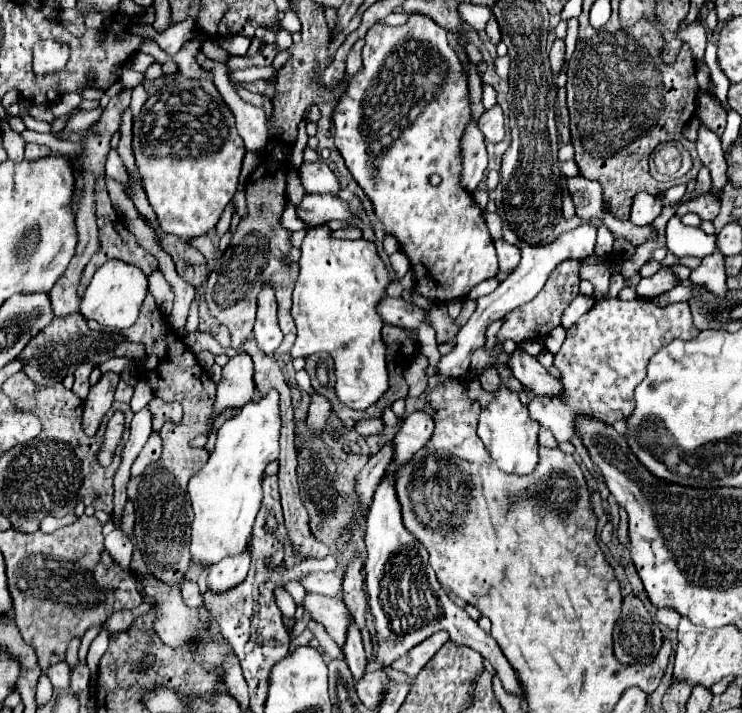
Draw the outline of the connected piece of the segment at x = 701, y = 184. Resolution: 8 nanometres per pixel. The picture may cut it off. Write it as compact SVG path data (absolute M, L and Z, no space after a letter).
M702 166L698 176L696 178L696 187L692 192L686 192L683 198L680 200L679 204L683 204L690 199L695 198L695 196L706 193L712 187L712 179L709 170Z

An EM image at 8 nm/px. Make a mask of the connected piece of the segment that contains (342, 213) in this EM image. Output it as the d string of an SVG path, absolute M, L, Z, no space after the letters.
M306 194L296 206L296 214L308 228L326 224L334 218L348 220L354 216L350 214L346 202L332 194Z

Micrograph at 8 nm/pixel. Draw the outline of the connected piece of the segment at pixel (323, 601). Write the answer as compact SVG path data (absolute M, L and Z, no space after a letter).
M306 594L302 600L302 608L310 614L312 620L320 622L324 630L332 636L332 640L342 646L346 640L346 628L350 624L348 608L342 596L322 596L322 594Z

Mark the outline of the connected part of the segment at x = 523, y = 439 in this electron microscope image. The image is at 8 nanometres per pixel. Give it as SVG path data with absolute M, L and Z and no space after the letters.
M488 368L478 376L482 388L494 394L492 402L482 408L480 422L478 422L478 436L484 442L486 450L494 458L494 462L510 474L530 474L538 464L538 424L530 420L528 408L522 406L518 392L512 392L508 386L502 384L500 372L496 368Z

